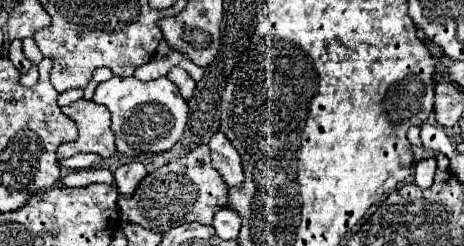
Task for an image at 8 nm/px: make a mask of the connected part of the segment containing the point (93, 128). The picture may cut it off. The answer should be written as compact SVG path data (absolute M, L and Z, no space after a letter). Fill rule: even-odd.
M82 97L62 111L78 123L78 139L74 143L62 143L56 151L58 159L72 157L76 153L98 153L102 157L112 157L116 153L114 131L110 129L110 111L104 105Z

